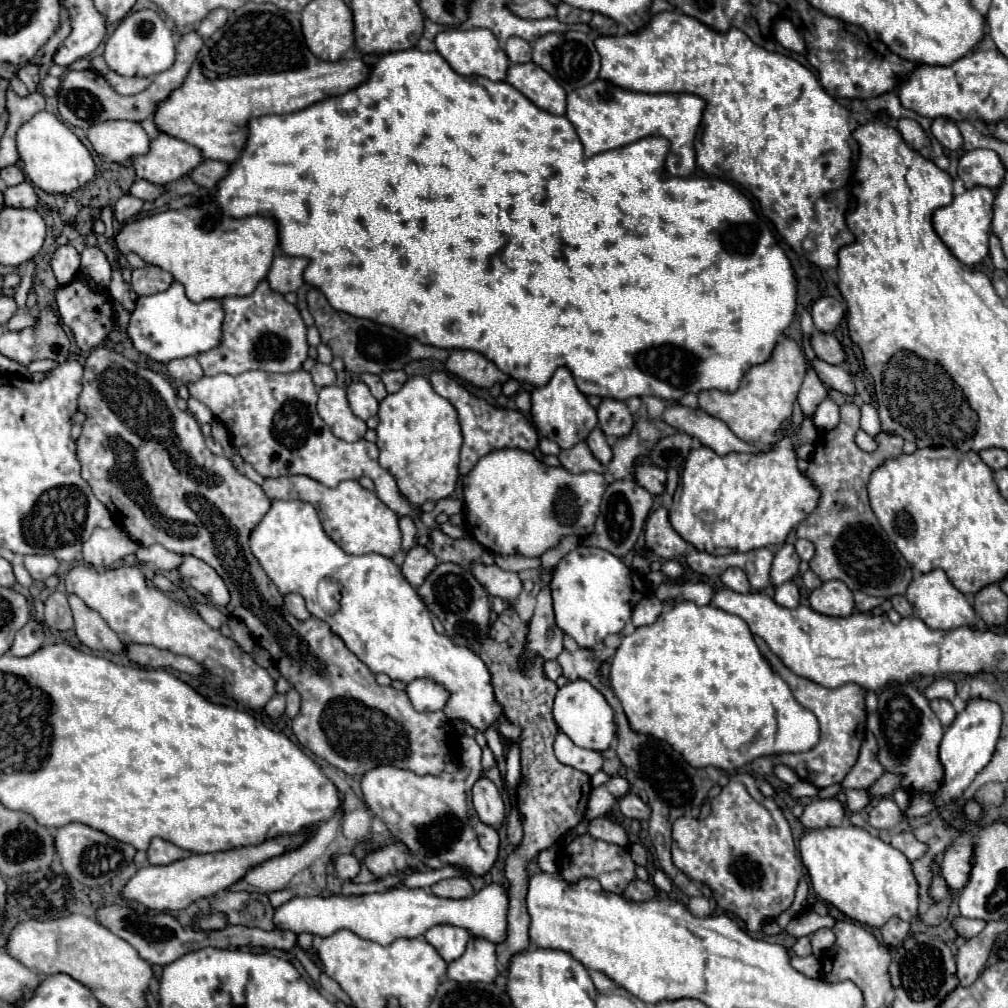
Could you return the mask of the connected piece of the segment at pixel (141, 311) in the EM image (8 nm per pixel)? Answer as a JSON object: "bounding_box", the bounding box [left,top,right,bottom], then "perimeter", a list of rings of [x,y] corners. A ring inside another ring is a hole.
{"bounding_box":[127,281,225,363],"perimeter":[[[173,281],[173,285],[167,291],[137,299],[137,307],[131,315],[127,333],[139,353],[145,353],[155,361],[169,363],[173,359],[205,353],[215,345],[219,345],[223,317],[225,311],[221,301],[209,299],[209,301],[193,303],[187,299],[185,287]]]}

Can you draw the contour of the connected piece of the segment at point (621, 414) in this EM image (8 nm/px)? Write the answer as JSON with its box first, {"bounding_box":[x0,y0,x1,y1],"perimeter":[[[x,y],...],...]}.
{"bounding_box":[597,399,633,437],"perimeter":[[[603,399],[597,407],[597,417],[605,435],[625,437],[633,429],[633,415],[623,401]]]}

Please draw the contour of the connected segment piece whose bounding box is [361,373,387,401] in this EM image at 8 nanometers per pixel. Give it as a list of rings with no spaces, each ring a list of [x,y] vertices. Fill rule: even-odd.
[[[365,373],[365,375],[361,375],[361,381],[369,385],[369,389],[371,389],[373,397],[375,397],[377,401],[383,401],[383,399],[387,397],[385,385],[383,385],[383,381],[381,381],[381,377],[379,377],[379,375],[371,375],[371,373]]]

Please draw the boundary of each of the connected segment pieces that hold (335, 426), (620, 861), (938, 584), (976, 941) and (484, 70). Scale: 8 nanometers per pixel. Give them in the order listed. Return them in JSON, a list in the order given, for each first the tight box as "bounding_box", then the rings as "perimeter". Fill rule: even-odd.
[{"bounding_box":[317,385,367,441],"perimeter":[[[329,385],[323,387],[319,391],[319,403],[317,403],[319,415],[323,417],[323,421],[331,427],[331,431],[343,439],[343,441],[359,441],[363,439],[367,425],[363,419],[355,417],[347,397],[345,397],[345,389],[337,387],[337,385]]]},{"bounding_box":[559,833,635,895],"perimeter":[[[585,833],[585,835],[573,839],[569,845],[565,845],[563,859],[565,861],[559,869],[559,873],[563,875],[565,881],[577,881],[579,877],[595,877],[603,885],[603,889],[621,895],[623,889],[627,887],[627,883],[635,879],[635,863],[631,859],[629,851],[625,847],[611,845],[607,841],[593,839],[589,833]]]},{"bounding_box":[905,569,979,631],"perimeter":[[[935,569],[931,573],[923,573],[923,575],[915,577],[911,581],[905,597],[907,597],[907,601],[911,601],[915,617],[921,619],[929,629],[949,631],[949,629],[957,629],[963,625],[965,627],[977,627],[977,623],[979,623],[971,601],[951,585],[945,571],[941,571],[941,569]]]},{"bounding_box":[957,921,1007,987],"perimeter":[[[991,921],[985,925],[985,929],[965,941],[965,945],[959,947],[957,951],[957,977],[959,977],[959,985],[969,987],[981,973],[981,969],[987,963],[987,957],[993,949],[993,943],[997,939],[999,933],[1003,933],[1007,929],[1007,921]]]},{"bounding_box":[435,29,509,81],"perimeter":[[[447,29],[435,37],[435,47],[459,75],[481,75],[491,81],[505,81],[507,77],[509,59],[489,29]]]}]

